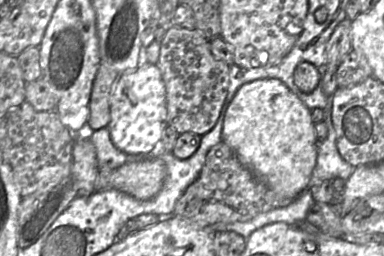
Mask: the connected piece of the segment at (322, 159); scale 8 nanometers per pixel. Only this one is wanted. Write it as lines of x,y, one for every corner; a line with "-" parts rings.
331,97
323,110
325,112
324,121
328,127
328,134
325,140
318,144
317,161
311,176
310,187
337,177
347,181
355,168
346,162
338,151
336,132
332,123

